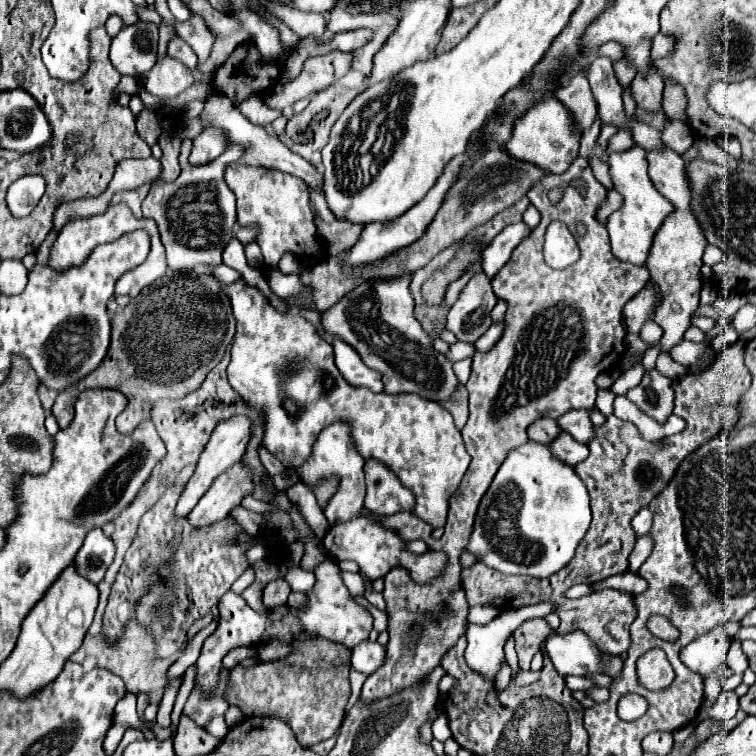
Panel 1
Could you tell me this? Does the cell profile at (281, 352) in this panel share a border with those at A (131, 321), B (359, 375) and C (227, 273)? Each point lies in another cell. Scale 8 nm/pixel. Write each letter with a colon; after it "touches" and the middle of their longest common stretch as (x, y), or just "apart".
A: touches (231, 310)
B: touches (344, 377)
C: touches (231, 281)

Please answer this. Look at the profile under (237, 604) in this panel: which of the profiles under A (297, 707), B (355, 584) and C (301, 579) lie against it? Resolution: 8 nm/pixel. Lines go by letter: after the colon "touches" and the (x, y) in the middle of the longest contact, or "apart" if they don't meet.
A: touches (334, 642)
B: touches (344, 584)
C: touches (315, 582)

